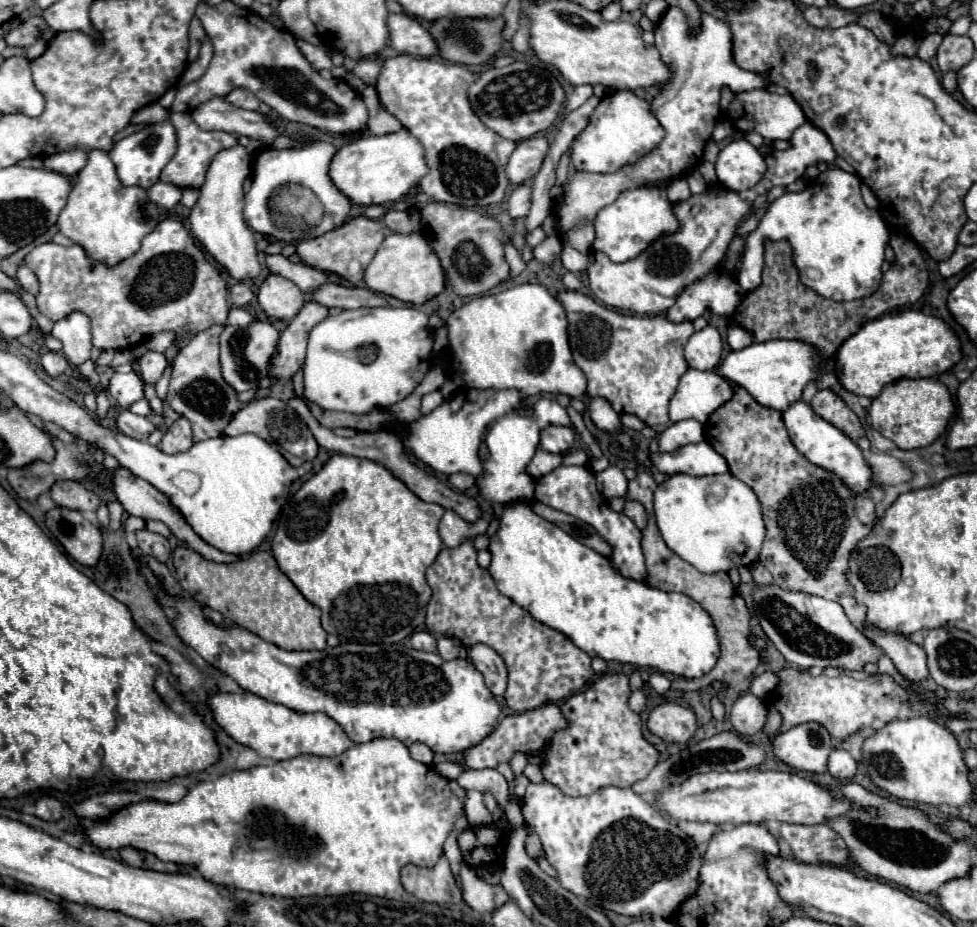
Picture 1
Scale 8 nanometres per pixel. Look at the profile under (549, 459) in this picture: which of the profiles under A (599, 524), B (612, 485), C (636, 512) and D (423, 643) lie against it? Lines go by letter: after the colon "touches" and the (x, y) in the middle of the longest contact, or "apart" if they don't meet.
A: touches (548, 472)
B: apart
C: apart
D: apart

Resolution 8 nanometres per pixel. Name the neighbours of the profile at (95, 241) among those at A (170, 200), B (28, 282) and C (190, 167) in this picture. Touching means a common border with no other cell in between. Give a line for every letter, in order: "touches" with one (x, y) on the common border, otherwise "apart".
A: touches (154, 202)
B: apart
C: apart

